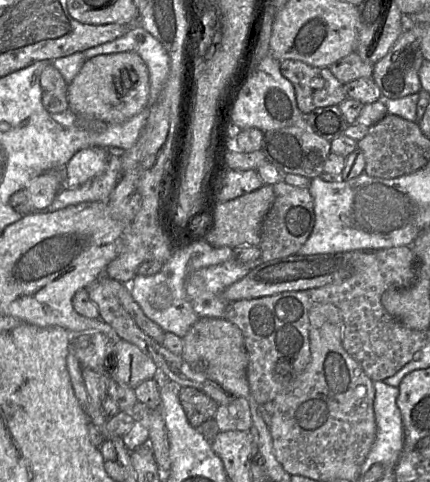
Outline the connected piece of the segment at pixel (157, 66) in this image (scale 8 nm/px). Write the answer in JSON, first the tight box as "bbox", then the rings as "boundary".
{"bbox":[83,23,170,108],"boundary":[[[138,23],[122,37],[87,49],[83,64],[97,55],[134,52],[149,70],[150,93],[148,108],[156,101],[170,70],[170,58],[164,46]]]}

